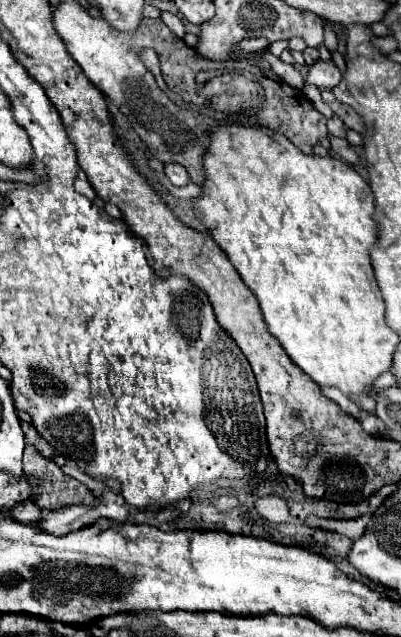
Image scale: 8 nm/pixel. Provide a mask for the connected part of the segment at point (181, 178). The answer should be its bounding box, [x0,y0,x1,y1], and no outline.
[164,164,190,186]

